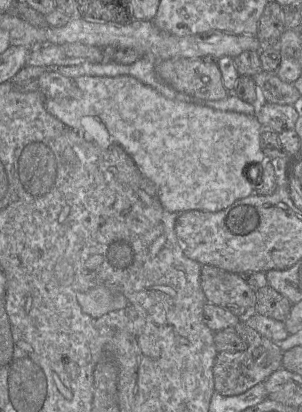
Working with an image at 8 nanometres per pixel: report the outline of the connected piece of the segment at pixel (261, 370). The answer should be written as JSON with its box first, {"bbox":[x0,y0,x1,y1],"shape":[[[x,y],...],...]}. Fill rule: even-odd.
{"bbox":[213,319,283,396],"shape":[[[241,319],[234,329],[246,342],[247,349],[238,352],[218,353],[213,366],[215,390],[223,396],[239,395],[264,382],[272,373],[282,368],[283,351],[278,343],[259,334]]]}

